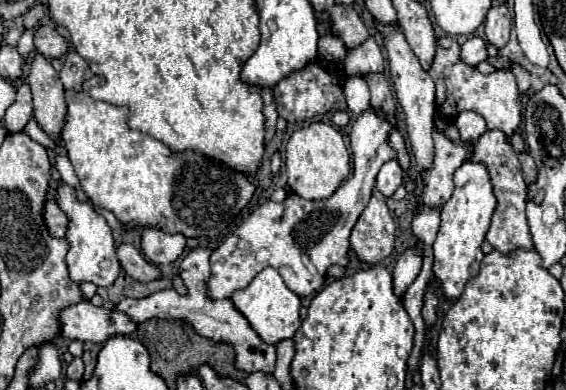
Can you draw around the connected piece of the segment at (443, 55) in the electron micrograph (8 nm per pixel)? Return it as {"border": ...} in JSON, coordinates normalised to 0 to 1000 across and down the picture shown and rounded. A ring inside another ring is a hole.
{"border":[[[784,92],[774,97],[770,144],[756,179],[763,205],[770,210],[770,287],[788,297],[792,308],[820,282],[837,282],[855,297],[862,328],[890,333],[898,349],[912,338],[922,313],[922,262],[912,221],[912,200],[898,179],[880,179],[873,190],[848,190],[841,169],[827,169],[813,154],[813,108]]]}

